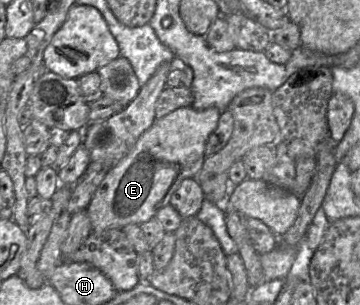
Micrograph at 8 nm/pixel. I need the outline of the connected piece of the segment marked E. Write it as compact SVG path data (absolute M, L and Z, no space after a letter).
M188 106L156 120L98 186L86 209L92 231L122 229L128 224L140 225L170 204L183 180L198 178L206 159L207 139L216 129L221 112L216 107L197 110Z

